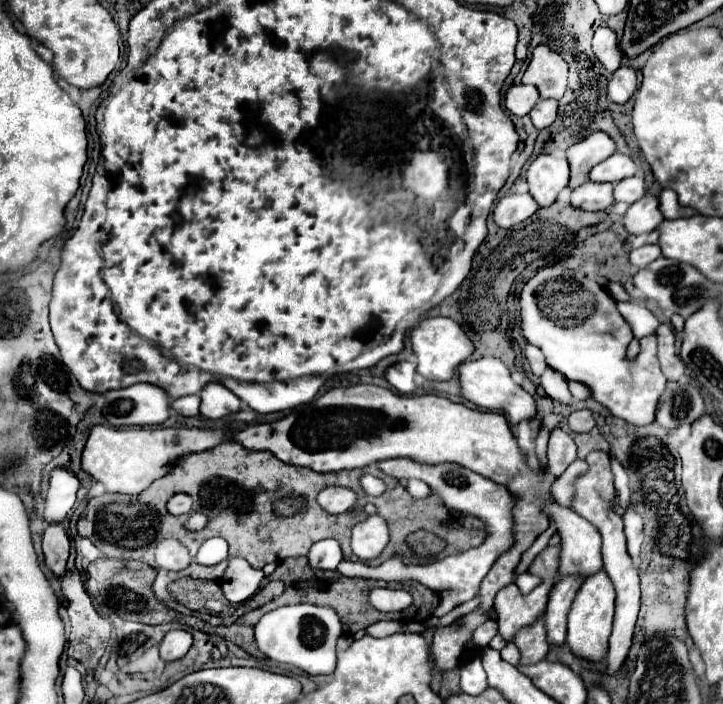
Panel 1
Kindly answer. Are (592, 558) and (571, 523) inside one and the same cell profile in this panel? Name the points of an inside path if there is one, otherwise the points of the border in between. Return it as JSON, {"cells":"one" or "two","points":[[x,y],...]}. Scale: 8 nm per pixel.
{"cells":"one","points":[[583,541]]}

